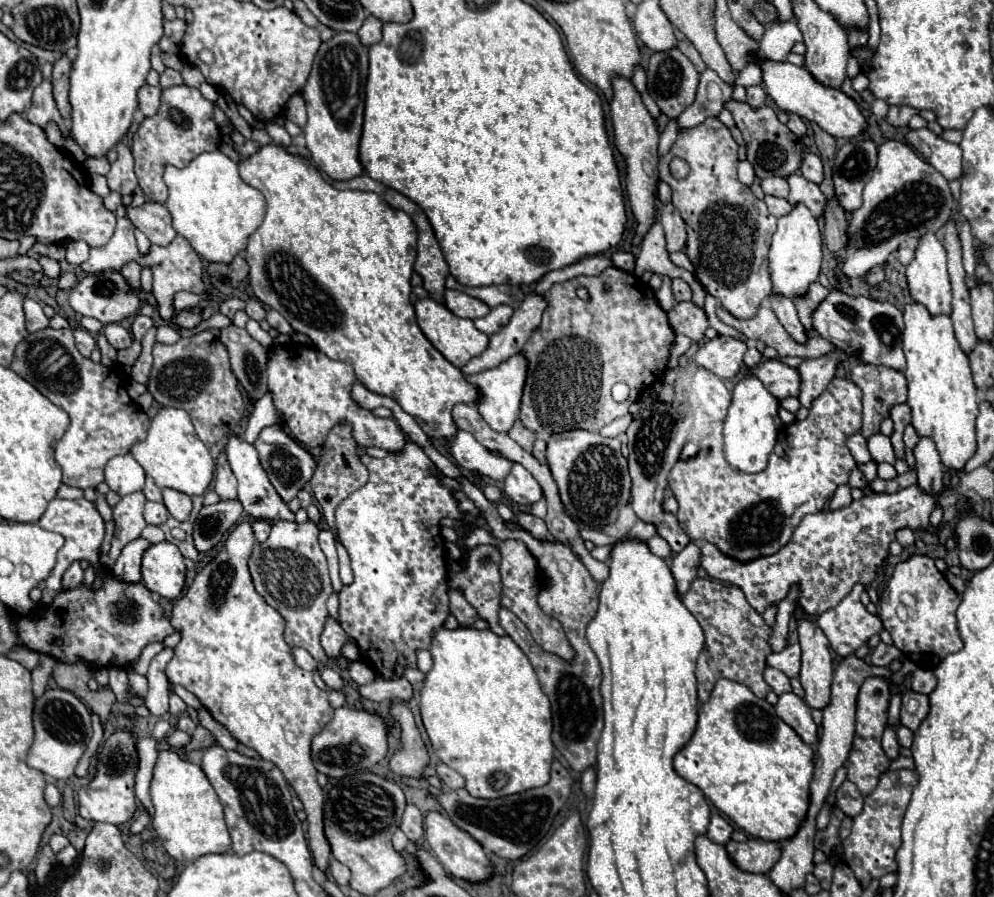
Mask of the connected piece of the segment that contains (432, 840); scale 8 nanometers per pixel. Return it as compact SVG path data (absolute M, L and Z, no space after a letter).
M436 811L430 813L426 817L424 829L426 829L426 843L430 845L430 851L436 855L436 859L444 865L448 873L466 881L484 881L492 875L492 863L482 851L480 843L472 839L468 833L464 833L460 827L456 827L446 815L440 815Z

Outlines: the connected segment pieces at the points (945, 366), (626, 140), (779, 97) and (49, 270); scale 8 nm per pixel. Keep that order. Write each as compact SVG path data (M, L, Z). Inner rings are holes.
M910 303L904 309L904 355L908 367L908 405L912 409L912 427L920 437L930 437L940 453L946 469L964 471L966 461L976 453L974 421L978 417L976 385L972 381L968 357L960 349L952 321L946 315L932 317L920 303Z
M614 79L614 99L610 103L610 115L612 115L612 127L614 127L614 145L624 157L626 163L626 191L628 191L628 203L632 209L632 215L638 223L636 235L632 239L632 245L638 247L644 239L644 235L654 225L656 217L656 189L658 189L658 131L652 115L644 107L638 91L634 89L632 81L628 79Z
M760 61L764 73L764 85L768 95L776 101L776 105L786 113L796 113L802 119L818 123L826 133L832 137L854 139L866 131L868 123L860 107L844 95L840 89L830 89L820 85L804 67L792 63L778 63L778 61Z
M40 257L38 261L40 261L42 269L44 269L44 275L48 275L48 277L58 277L58 275L60 275L60 265L58 265L58 261L48 259L48 257Z

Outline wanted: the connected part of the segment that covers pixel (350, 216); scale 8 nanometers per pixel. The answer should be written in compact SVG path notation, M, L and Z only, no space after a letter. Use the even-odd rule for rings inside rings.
M274 143L258 147L254 155L238 163L238 169L248 185L262 191L268 205L262 225L248 237L244 249L244 259L250 267L248 279L256 299L276 309L296 333L310 337L330 359L352 359L356 379L370 391L396 399L426 435L436 439L454 437L452 407L456 403L476 403L478 389L434 349L416 323L410 303L410 277L416 259L414 221L404 211L392 209L382 195L332 187L310 157L292 155Z

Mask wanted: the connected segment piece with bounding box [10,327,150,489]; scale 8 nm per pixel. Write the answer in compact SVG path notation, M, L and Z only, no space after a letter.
M42 329L40 333L30 333L20 345L16 347L14 359L10 369L18 373L22 379L26 379L30 385L34 385L44 397L48 397L54 405L62 407L70 415L70 427L64 433L64 437L56 443L56 461L64 471L64 483L70 487L96 487L104 481L104 465L116 457L130 453L130 447L136 441L144 441L150 425L150 417L136 407L136 403L128 397L124 377L114 367L104 367L102 363L94 363L92 359L86 359L80 355L80 351L74 347L72 329Z

